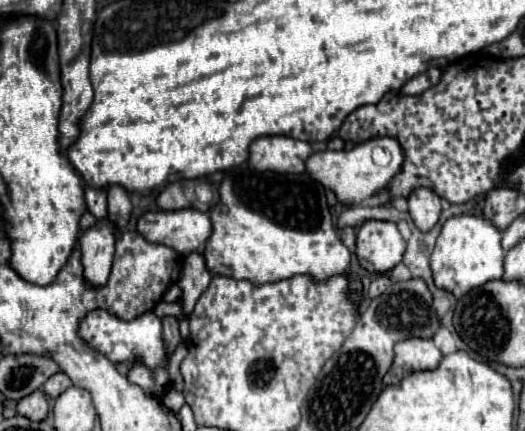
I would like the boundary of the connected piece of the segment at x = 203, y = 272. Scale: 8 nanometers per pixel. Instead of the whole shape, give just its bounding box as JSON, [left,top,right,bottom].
[179,252,213,340]

